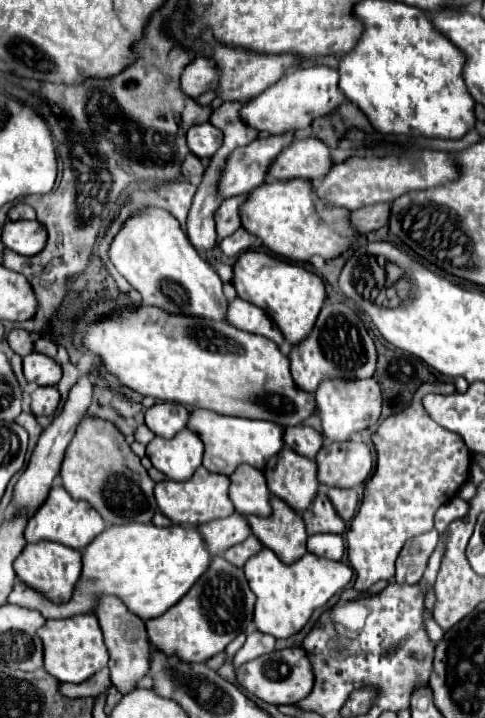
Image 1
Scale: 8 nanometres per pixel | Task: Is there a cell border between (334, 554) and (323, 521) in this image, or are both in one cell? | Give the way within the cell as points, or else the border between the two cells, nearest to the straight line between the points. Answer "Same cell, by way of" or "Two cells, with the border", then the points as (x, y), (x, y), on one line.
Two cells, with the border (308, 536), (314, 536), (322, 533), (331, 533), (334, 535), (345, 536)

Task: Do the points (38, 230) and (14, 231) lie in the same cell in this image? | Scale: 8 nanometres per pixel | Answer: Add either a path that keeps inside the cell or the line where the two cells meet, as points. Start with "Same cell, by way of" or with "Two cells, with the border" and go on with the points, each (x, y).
Same cell, by way of (35, 238), (23, 245), (15, 232)

